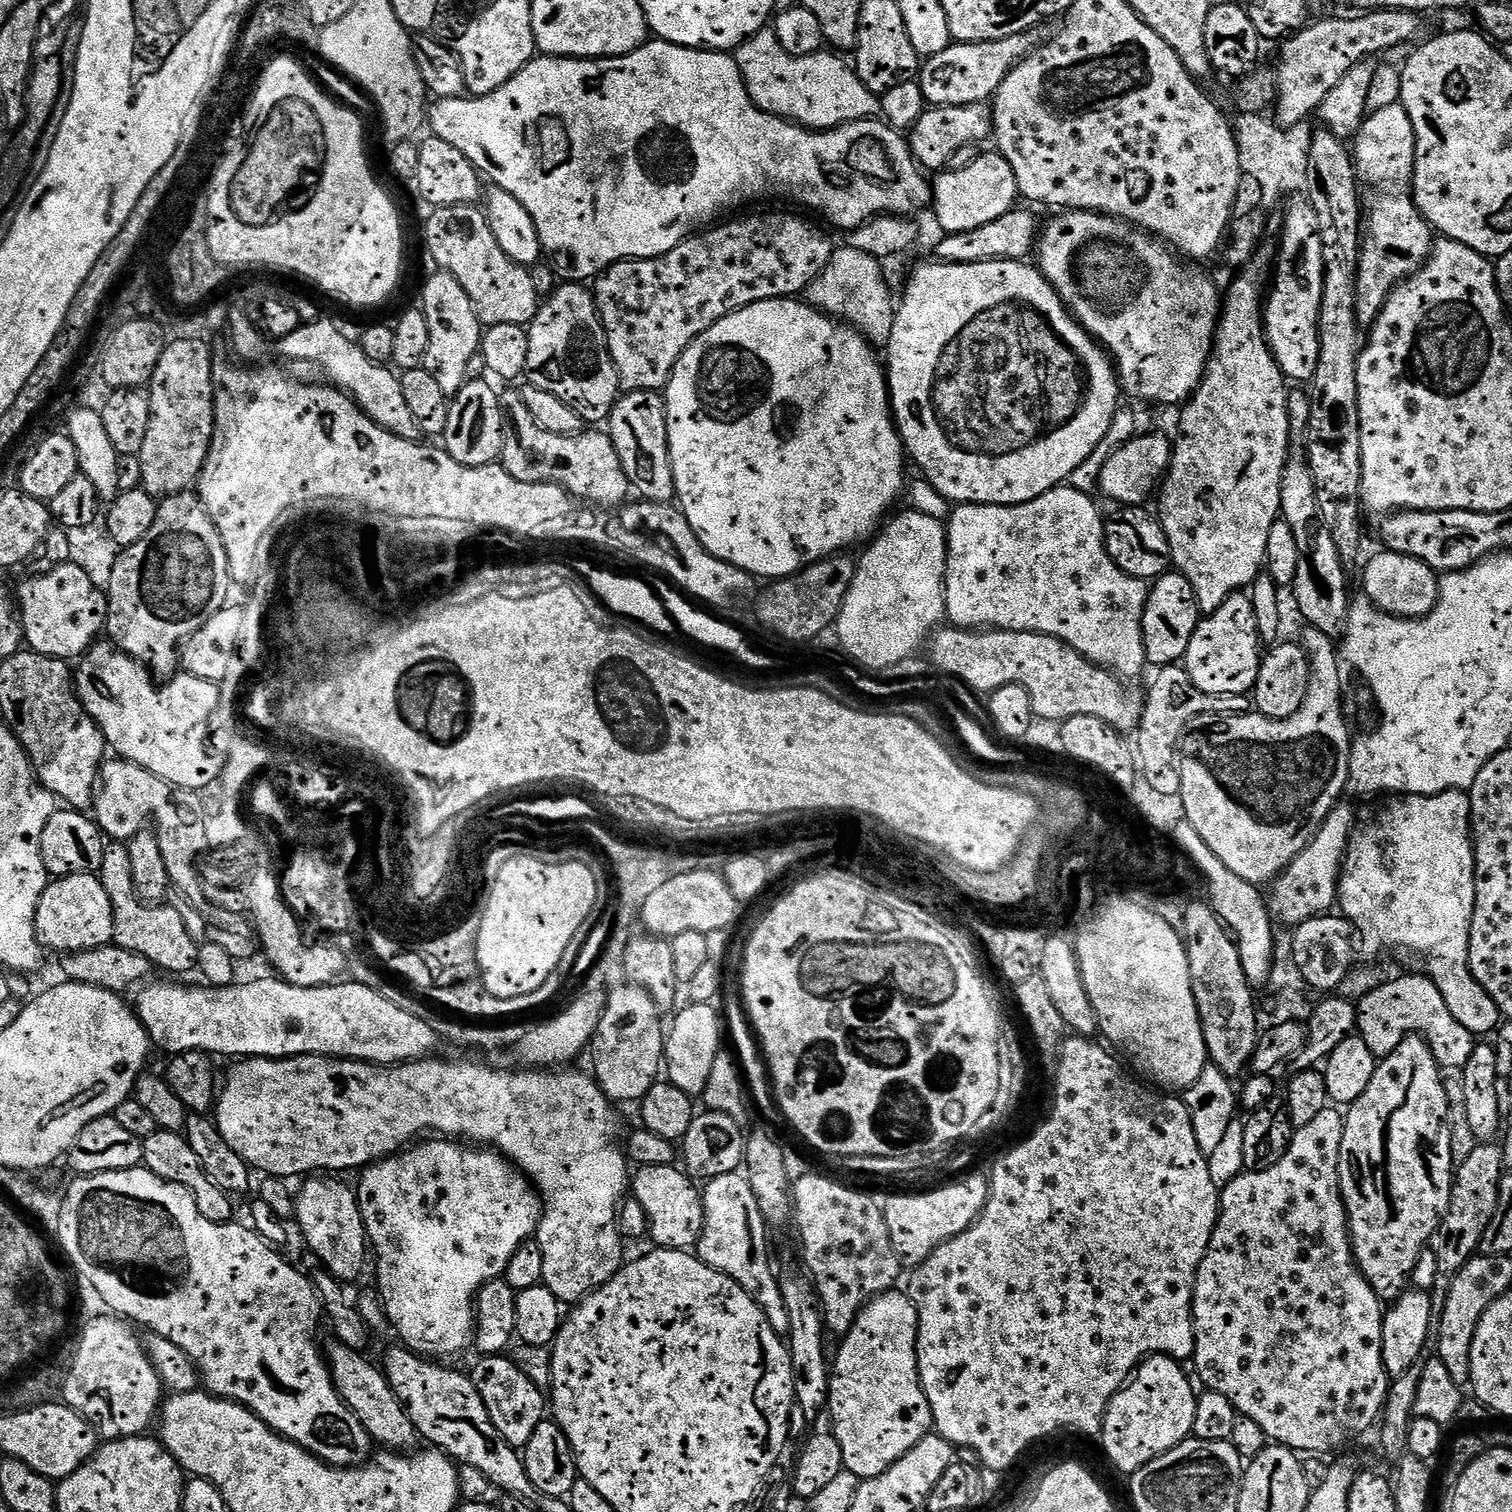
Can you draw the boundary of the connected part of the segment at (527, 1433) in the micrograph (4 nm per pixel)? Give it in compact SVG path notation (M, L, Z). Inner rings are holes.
M496 1354L485 1355L488 1356L485 1360L478 1361L470 1375L479 1384L490 1422L494 1422L498 1434L506 1438L510 1447L523 1450L530 1442L534 1430L538 1430L538 1426L546 1419L546 1396L540 1393L539 1386L514 1361L492 1355Z

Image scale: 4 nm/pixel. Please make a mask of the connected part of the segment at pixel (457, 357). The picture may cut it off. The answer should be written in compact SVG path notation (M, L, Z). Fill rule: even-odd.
M436 270L433 273L433 276L424 284L424 302L422 302L426 326L429 327L429 345L426 347L423 368L438 381L442 394L453 398L470 379L468 371L472 368L472 359L477 359L480 351L482 325L470 302L470 294L462 290L462 286L453 278L451 272Z

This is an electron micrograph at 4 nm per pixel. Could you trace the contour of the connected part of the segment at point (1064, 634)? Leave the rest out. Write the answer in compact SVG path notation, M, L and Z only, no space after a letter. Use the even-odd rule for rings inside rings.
M1061 486L1052 488L1046 494L1025 504L961 504L953 507L952 517L946 520L948 565L944 567L942 589L942 608L948 611L947 623L965 630L1040 632L1043 636L1052 636L1064 644L1069 644L1074 651L1092 661L1093 664L1103 666L1108 670L1115 670L1121 677L1136 676L1143 668L1146 668L1144 622L1150 599L1149 585L1143 580L1128 576L1112 561L1108 548L1104 544L1105 517L1100 516L1095 502L1086 493L1087 491L1071 486Z

